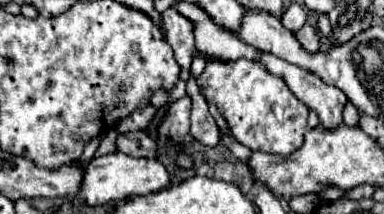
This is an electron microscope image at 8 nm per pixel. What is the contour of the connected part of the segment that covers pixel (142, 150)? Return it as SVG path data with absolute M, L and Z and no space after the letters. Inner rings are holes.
M134 131L134 133L124 133L116 137L116 147L120 153L130 155L130 157L156 157L158 153L158 143L154 135L146 135L144 131Z

